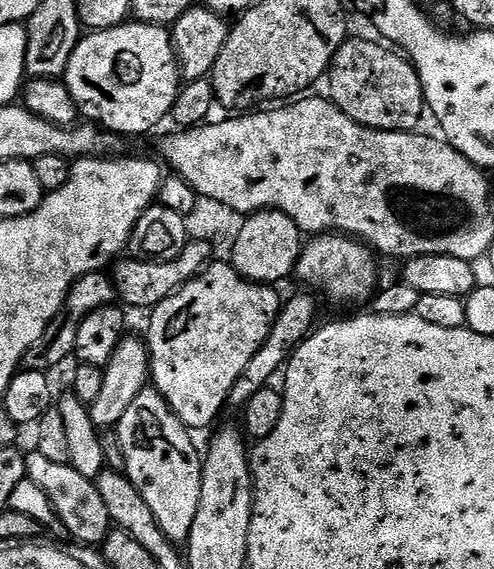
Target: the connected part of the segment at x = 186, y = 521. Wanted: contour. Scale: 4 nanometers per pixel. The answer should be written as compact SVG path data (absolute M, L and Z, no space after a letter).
M149 387L141 391L138 399L130 403L126 415L122 415L120 424L114 430L115 436L120 438L120 450L126 459L124 473L138 487L138 495L146 499L146 507L154 511L154 519L158 519L158 527L172 540L173 543L187 542L191 528L194 527L194 517L198 515L198 499L202 499L202 471L204 463L201 450L196 450L192 442L193 434L175 415L172 409L164 402L164 398Z

